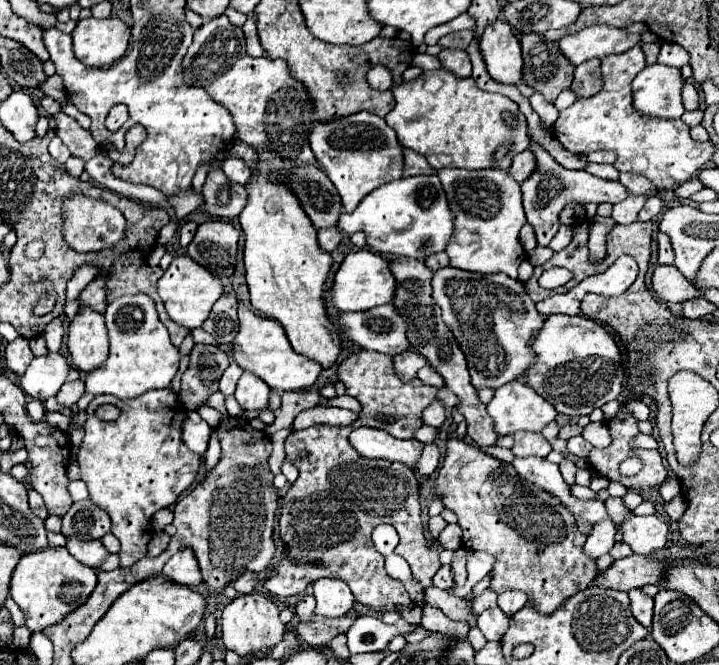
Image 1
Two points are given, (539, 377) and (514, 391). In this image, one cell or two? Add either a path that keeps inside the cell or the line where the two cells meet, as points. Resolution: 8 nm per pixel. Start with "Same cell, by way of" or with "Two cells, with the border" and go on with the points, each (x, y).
Two cells, with the border (524, 377), (527, 384), (537, 394), (543, 396), (549, 404), (552, 404), (558, 414)

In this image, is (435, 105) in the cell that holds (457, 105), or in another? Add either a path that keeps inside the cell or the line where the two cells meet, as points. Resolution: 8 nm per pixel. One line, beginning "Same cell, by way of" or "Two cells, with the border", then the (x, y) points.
Same cell, by way of (445, 101)

